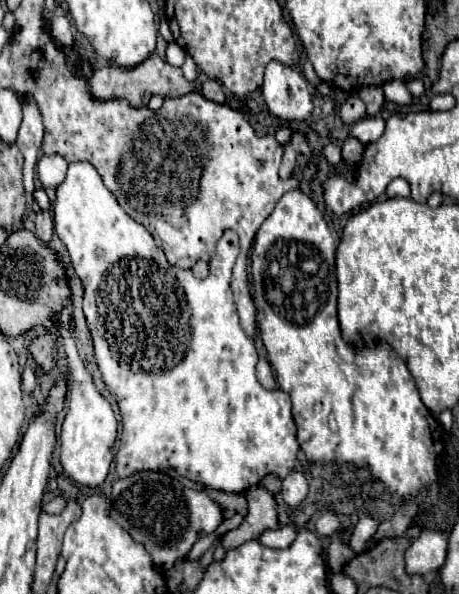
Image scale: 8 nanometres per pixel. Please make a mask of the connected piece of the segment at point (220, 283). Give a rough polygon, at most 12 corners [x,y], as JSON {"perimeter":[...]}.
{"perimeter":[[89,162],[55,234],[123,422],[119,478],[285,480],[227,230],[197,280]]}

